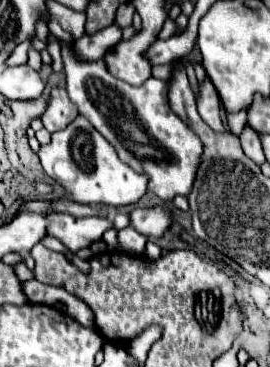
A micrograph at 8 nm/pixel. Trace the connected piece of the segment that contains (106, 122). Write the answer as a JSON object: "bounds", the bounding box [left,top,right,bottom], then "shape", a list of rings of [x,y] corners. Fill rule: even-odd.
{"bounds":[63,45,203,203],"shape":[[[63,45],[63,63],[67,77],[67,93],[91,125],[115,147],[119,159],[127,163],[137,173],[149,177],[149,191],[153,191],[165,203],[173,197],[189,197],[191,185],[195,183],[195,173],[199,171],[199,161],[203,153],[203,143],[189,125],[183,125],[171,107],[167,105],[167,81],[147,79],[143,85],[133,87],[115,79],[103,61],[83,63],[75,59],[73,45]],[[165,87],[165,101],[163,101]],[[107,89],[115,93],[107,93]],[[105,91],[105,93],[103,93]]]}

